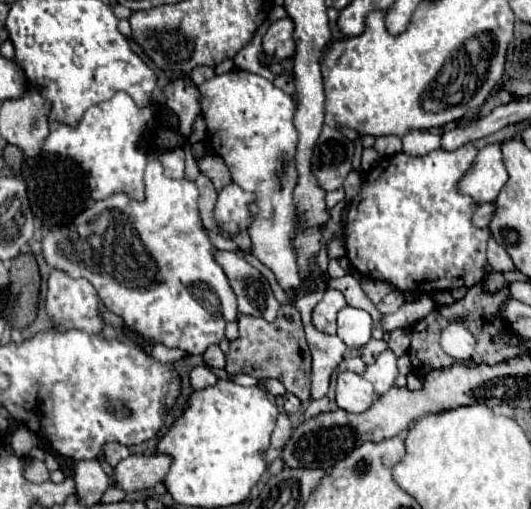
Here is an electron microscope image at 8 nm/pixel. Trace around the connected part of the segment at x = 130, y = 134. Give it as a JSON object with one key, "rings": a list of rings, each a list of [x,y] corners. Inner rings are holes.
{"rings":[[[118,92],[114,98],[90,106],[80,124],[76,128],[72,126],[60,126],[54,130],[42,144],[46,152],[54,154],[64,154],[74,158],[88,174],[90,174],[90,192],[94,200],[102,200],[108,194],[114,192],[126,192],[132,198],[142,198],[144,194],[144,166],[148,158],[160,158],[164,162],[164,170],[172,178],[182,178],[184,176],[184,150],[170,150],[166,154],[146,154],[142,148],[140,140],[144,132],[152,126],[154,114],[152,108],[138,108],[132,98],[124,92]]]}

